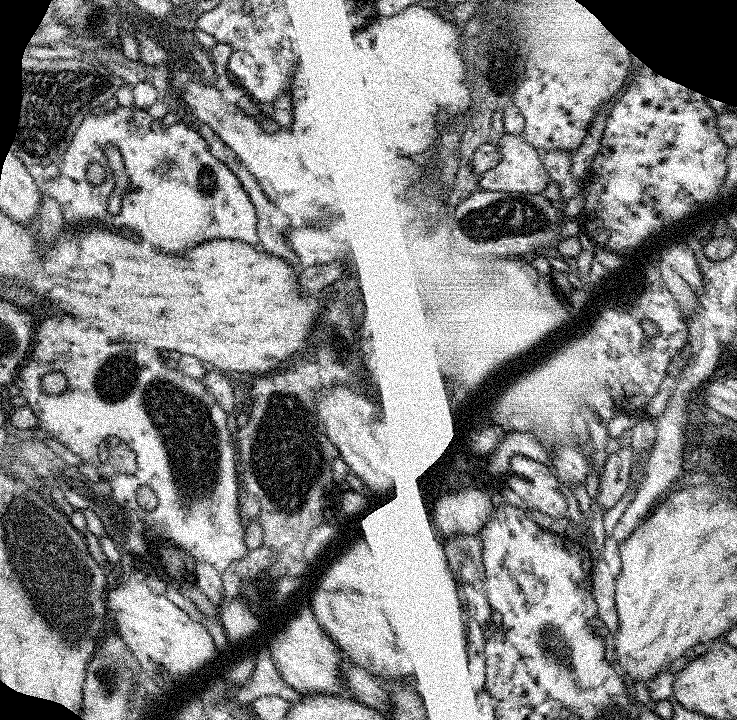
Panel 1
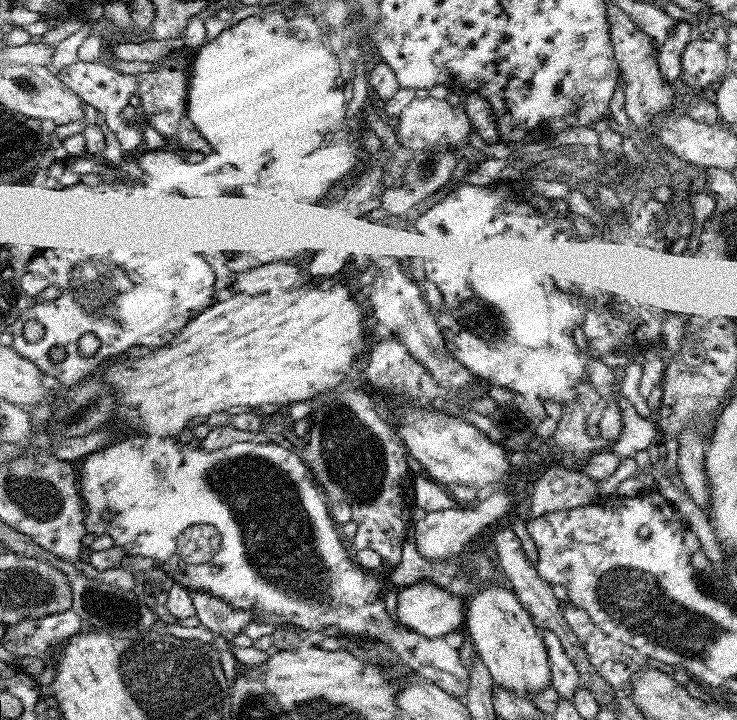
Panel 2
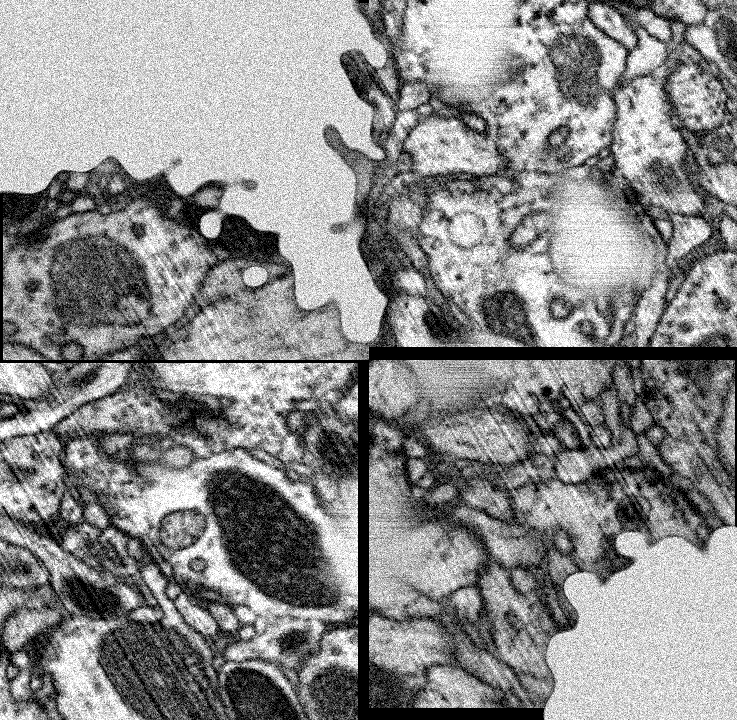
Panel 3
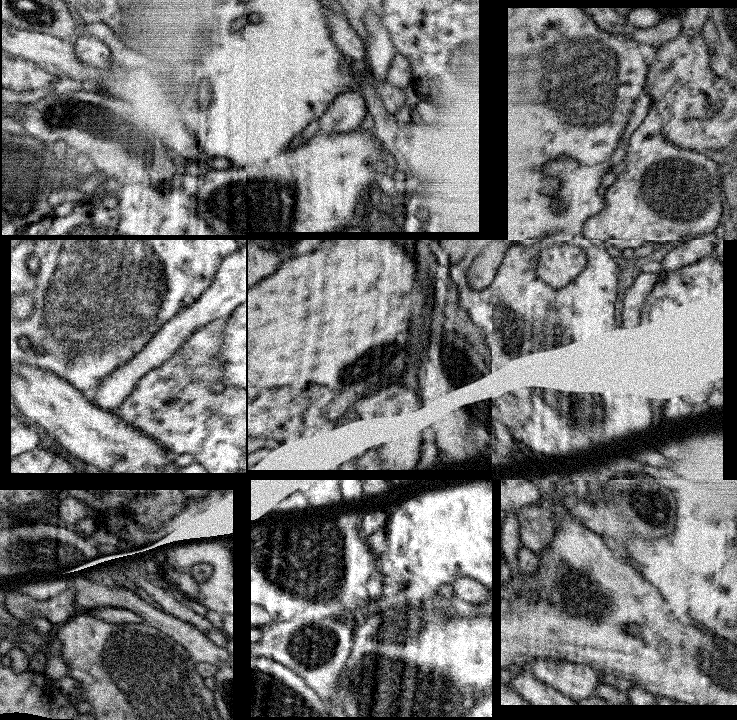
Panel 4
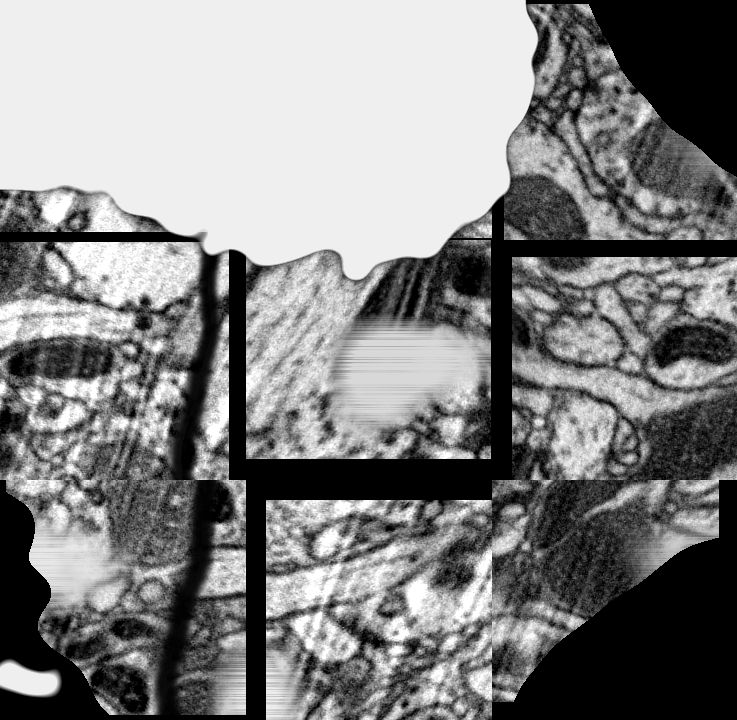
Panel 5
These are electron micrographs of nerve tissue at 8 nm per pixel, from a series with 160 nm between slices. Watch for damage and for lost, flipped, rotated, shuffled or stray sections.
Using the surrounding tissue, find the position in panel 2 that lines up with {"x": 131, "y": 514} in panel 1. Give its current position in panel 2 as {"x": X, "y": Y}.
{"x": 221, "y": 588}

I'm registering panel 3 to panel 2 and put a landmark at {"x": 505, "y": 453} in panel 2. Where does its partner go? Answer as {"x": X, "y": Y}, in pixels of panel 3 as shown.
{"x": 497, "y": 422}

